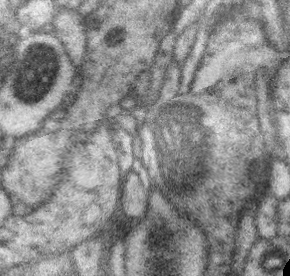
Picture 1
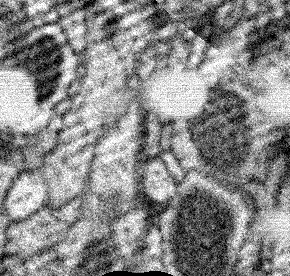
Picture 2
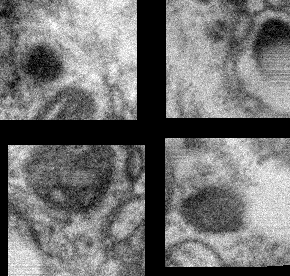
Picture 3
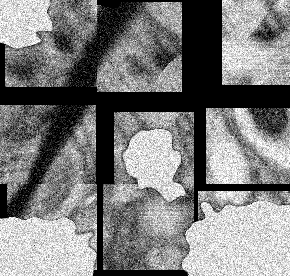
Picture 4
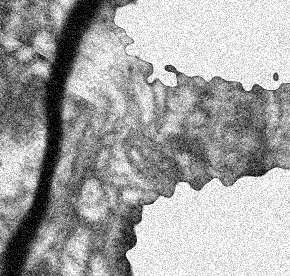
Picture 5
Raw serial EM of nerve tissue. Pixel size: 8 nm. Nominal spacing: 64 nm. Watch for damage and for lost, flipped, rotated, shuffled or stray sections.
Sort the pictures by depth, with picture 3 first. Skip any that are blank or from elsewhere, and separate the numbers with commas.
3, 4, 1, 2, 5

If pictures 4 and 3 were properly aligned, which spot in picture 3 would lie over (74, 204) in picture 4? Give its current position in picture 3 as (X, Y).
(120, 192)

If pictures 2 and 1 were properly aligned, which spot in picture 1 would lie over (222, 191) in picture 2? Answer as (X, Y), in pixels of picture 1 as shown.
(179, 205)

